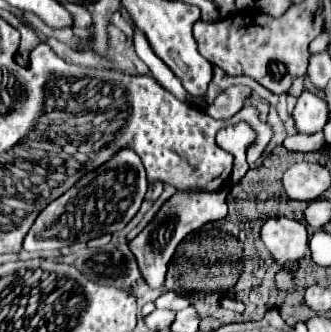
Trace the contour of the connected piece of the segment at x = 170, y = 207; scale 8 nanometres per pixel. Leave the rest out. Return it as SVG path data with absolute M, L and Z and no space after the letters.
M219 190L219 192L177 192L169 202L165 202L159 210L159 214L155 216L155 220L137 236L129 242L131 252L135 254L139 268L143 272L143 278L147 278L147 284L151 284L153 288L161 286L165 282L165 274L167 274L167 264L175 254L175 248L179 246L179 242L193 230L221 220L227 216L227 190Z

